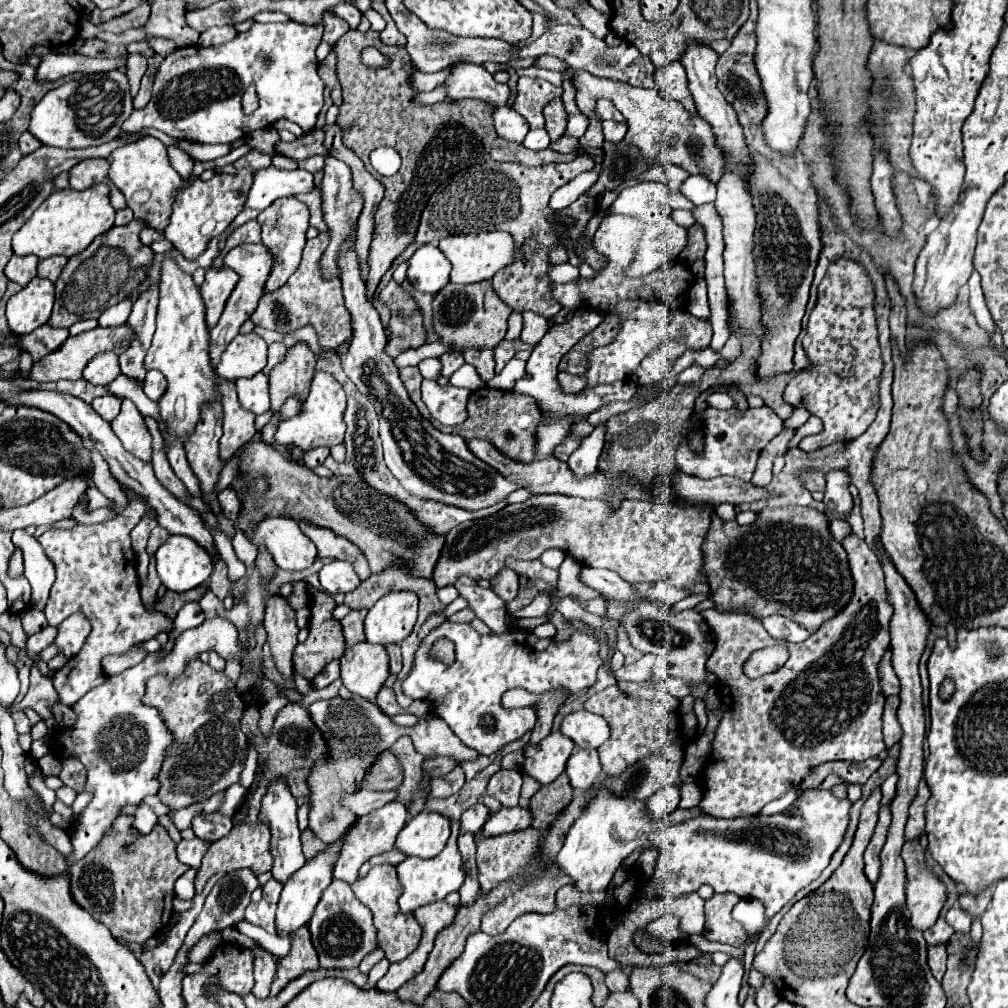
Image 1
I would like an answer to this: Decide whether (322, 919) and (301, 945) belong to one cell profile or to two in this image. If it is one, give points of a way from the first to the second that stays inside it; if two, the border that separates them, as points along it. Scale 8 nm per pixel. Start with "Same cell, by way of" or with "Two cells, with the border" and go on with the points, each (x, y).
Two cells, with the border (309, 924), (311, 940), (314, 944), (314, 949), (318, 954), (321, 966)

